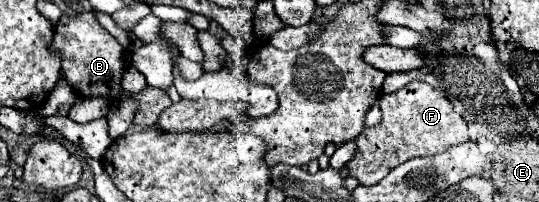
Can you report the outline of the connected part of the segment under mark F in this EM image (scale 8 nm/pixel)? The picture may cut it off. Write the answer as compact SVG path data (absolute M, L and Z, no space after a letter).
M410 82L404 88L388 94L380 94L378 106L382 112L382 122L370 128L364 128L356 136L356 154L346 164L348 174L356 178L362 186L378 184L394 166L416 158L416 156L434 156L446 152L452 146L470 142L470 128L462 114L454 110L454 104L446 94L426 82Z

